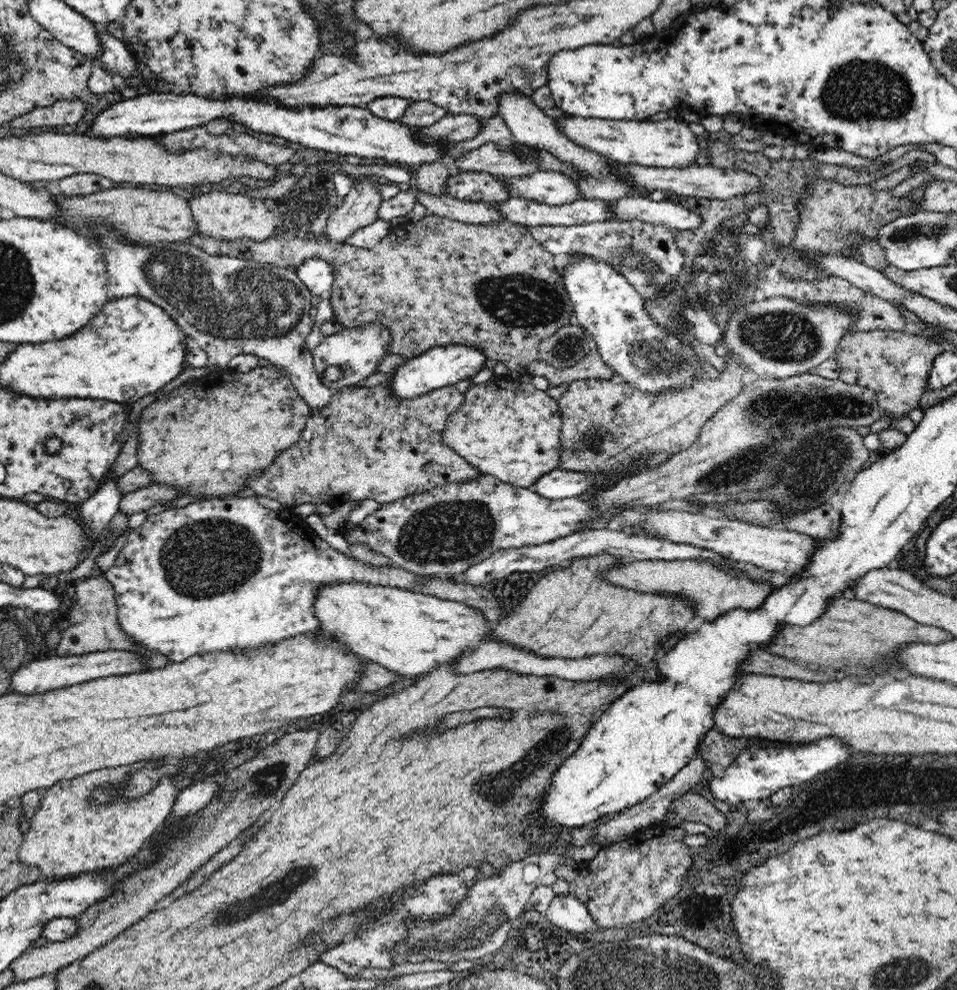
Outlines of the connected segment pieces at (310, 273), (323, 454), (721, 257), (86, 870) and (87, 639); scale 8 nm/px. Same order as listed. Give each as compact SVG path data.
M318 257L307 258L297 267L296 274L312 295L321 297L330 295L334 270L325 260Z
M386 383L335 390L326 408L311 412L300 440L285 451L280 451L267 469L249 476L245 484L259 496L274 498L286 506L326 502L337 508L349 500L361 501L366 498L372 498L381 504L391 503L442 484L476 480L483 474L454 449L442 443L446 422L460 409L463 400L464 393L460 393L456 385L438 388L411 399L396 397Z
M709 142L710 163L720 169L733 169L754 174L760 181L756 193L749 193L734 199L681 198L679 202L692 213L700 215L700 228L694 230L674 230L676 245L684 252L683 272L674 280L674 292L653 294L645 300L644 307L654 323L682 336L682 342L702 342L718 345L726 332L730 313L750 301L761 301L766 297L756 288L756 276L768 266L780 268L778 247L788 247L794 240L798 228L799 199L810 188L811 177L833 180L844 185L868 185L900 168L914 162L939 164L935 158L924 151L908 151L892 162L892 166L875 174L860 174L858 168L834 166L816 162L810 157L806 160L767 158L762 151L750 153L730 149L718 142Z
M166 758L104 768L104 770L90 772L90 774L72 778L72 780L62 780L62 782L57 782L54 786L46 789L38 812L31 818L28 833L23 836L18 853L21 864L37 866L44 879L60 880L62 878L74 878L74 876L82 874L110 872L110 870L116 870L120 864L128 862L132 856L138 854L143 844L148 842L171 814L170 810L174 806L178 792L174 787L176 776L162 778L162 784L156 784L154 788L150 788L150 792L146 792L146 794L142 794L142 797L134 798L134 800L123 800L119 796L119 790L114 790L114 795L118 797L118 800L114 800L112 804L96 804L86 796L89 796L90 790L97 789L94 786L108 786L108 784L118 786L120 782L124 782L124 778L127 780L127 776L132 771L145 767L146 763L156 763L159 767L162 763L166 763Z
M88 576L80 580L79 583L75 583L74 586L70 586L69 592L75 595L76 601L69 609L70 626L62 633L62 640L55 650L56 656L65 657L106 650L126 650L142 655L142 663L150 670L164 668L164 665L170 663L167 656L152 652L124 635L118 625L114 587L106 577Z

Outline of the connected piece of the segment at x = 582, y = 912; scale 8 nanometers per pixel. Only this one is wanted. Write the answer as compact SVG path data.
M558 894L549 902L548 908L543 913L545 919L560 930L566 932L588 932L594 930L594 919L590 918L590 911L584 903L572 894Z

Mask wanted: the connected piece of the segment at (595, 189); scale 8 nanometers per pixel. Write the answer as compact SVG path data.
M502 93L498 97L497 114L500 115L512 132L513 140L534 149L542 149L550 152L558 161L572 165L578 173L580 179L577 180L578 189L584 200L604 200L606 202L618 201L627 197L650 198L651 192L644 187L634 187L628 181L617 178L616 162L612 162L599 156L597 152L590 151L578 144L570 141L567 134L557 128L554 117L546 115L540 107L534 103L531 96L518 95L518 93Z

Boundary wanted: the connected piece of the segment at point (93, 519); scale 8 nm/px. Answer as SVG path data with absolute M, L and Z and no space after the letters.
M118 476L103 482L88 500L82 502L78 521L88 531L88 535L101 538L102 531L111 518L119 511L123 494L118 489Z

